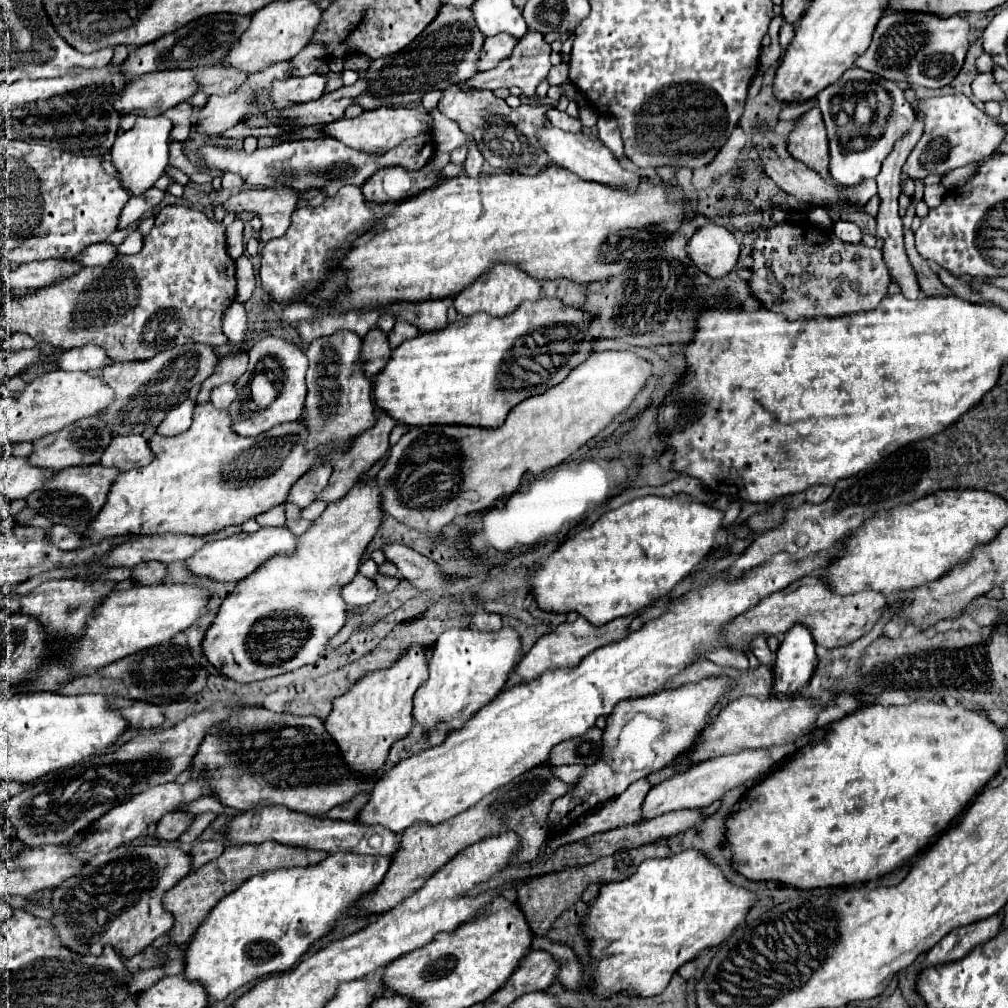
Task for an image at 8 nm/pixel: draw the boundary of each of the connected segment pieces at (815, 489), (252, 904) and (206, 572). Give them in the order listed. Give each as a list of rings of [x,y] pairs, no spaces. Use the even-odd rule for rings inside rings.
[[[810,486],[804,494],[806,494],[806,502],[820,504],[832,494],[832,486]]]
[[[338,852],[330,854],[326,860],[314,866],[280,868],[250,876],[238,890],[214,906],[210,918],[206,918],[206,922],[202,922],[202,926],[192,936],[192,942],[186,948],[186,976],[190,980],[200,980],[210,998],[224,1000],[228,994],[256,978],[290,970],[316,940],[328,936],[334,930],[336,920],[356,912],[358,900],[382,884],[388,868],[390,858]]]
[[[262,526],[254,534],[240,532],[224,540],[206,542],[206,546],[202,546],[202,550],[194,554],[194,558],[188,558],[186,564],[196,576],[208,576],[214,580],[224,580],[224,582],[230,582],[230,580],[240,582],[246,576],[250,576],[254,570],[258,570],[272,556],[292,554],[294,550],[296,550],[296,534],[292,534],[286,526]]]

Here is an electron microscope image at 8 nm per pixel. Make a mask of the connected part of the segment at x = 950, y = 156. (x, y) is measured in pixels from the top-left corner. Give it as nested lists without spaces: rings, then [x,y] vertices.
[[[948,94],[948,96],[936,96],[928,100],[918,100],[916,104],[918,116],[922,116],[924,122],[924,134],[910,152],[904,174],[912,180],[926,178],[930,174],[944,174],[948,170],[966,166],[970,162],[984,162],[990,158],[990,154],[1000,146],[1000,142],[1006,136],[1006,126],[978,110],[970,98],[964,94]]]

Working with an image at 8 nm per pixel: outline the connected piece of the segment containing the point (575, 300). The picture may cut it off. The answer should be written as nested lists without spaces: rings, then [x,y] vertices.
[[[560,278],[558,280],[558,292],[556,292],[556,296],[562,302],[566,302],[566,304],[582,306],[586,302],[586,298],[588,298],[588,288],[586,288],[586,284],[578,284],[578,282]]]

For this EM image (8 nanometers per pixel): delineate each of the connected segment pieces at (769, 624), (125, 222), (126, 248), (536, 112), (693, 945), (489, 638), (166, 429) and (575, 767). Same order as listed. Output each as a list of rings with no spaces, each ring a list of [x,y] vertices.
[[[806,576],[802,578],[802,582],[794,582],[794,586],[788,586],[786,590],[766,598],[766,602],[754,606],[750,614],[742,614],[742,618],[736,618],[730,624],[730,646],[748,650],[750,638],[754,634],[778,636],[784,634],[796,622],[806,624],[814,636],[814,642],[824,648],[848,646],[860,636],[864,636],[866,632],[870,632],[886,608],[888,608],[888,600],[882,592],[864,590],[864,592],[840,596],[832,592],[828,580],[824,580],[822,576]]]
[[[148,188],[144,194],[138,196],[130,196],[128,204],[122,210],[120,222],[118,222],[118,230],[126,230],[126,226],[130,226],[132,222],[140,220],[145,213],[148,213],[156,204],[160,204],[160,200],[164,198],[164,192],[158,188]]]
[[[136,230],[136,232],[130,232],[130,236],[118,246],[118,252],[120,254],[136,254],[142,250],[142,246],[144,246],[144,238]]]
[[[450,86],[444,90],[444,96],[438,102],[438,110],[454,120],[466,134],[474,134],[478,150],[484,160],[496,170],[512,170],[522,174],[536,174],[546,168],[550,160],[542,154],[538,140],[534,138],[534,130],[538,126],[546,126],[546,112],[556,106],[552,104],[522,104],[518,108],[510,108],[502,98],[494,96],[490,90],[462,90],[460,86]]]
[[[684,850],[668,858],[652,858],[638,866],[636,874],[622,882],[600,886],[598,898],[590,906],[590,914],[584,918],[586,936],[590,938],[590,954],[594,956],[594,990],[602,996],[616,992],[634,992],[638,996],[654,996],[666,990],[678,968],[692,960],[698,952],[722,944],[742,922],[750,908],[760,900],[752,890],[732,884],[724,878],[724,872],[702,850]]]
[[[504,626],[496,632],[482,632],[476,628],[450,628],[450,630],[446,630],[438,638],[438,642],[434,644],[434,648],[430,652],[430,676],[418,688],[418,692],[414,696],[414,720],[420,722],[426,730],[430,730],[440,720],[448,722],[450,730],[462,728],[464,722],[478,708],[484,706],[484,702],[490,702],[502,690],[504,682],[508,680],[508,674],[520,662],[520,656],[522,656],[520,636],[518,636],[518,630],[512,626]]]
[[[184,400],[180,406],[176,406],[174,410],[168,412],[168,416],[156,428],[156,432],[162,436],[174,436],[174,434],[184,432],[190,426],[194,406],[196,406],[194,400]]]
[[[570,764],[570,766],[558,766],[554,770],[554,774],[560,774],[562,782],[574,784],[574,782],[578,782],[578,778],[582,776],[584,770],[586,770],[586,766],[582,766],[582,764]]]

